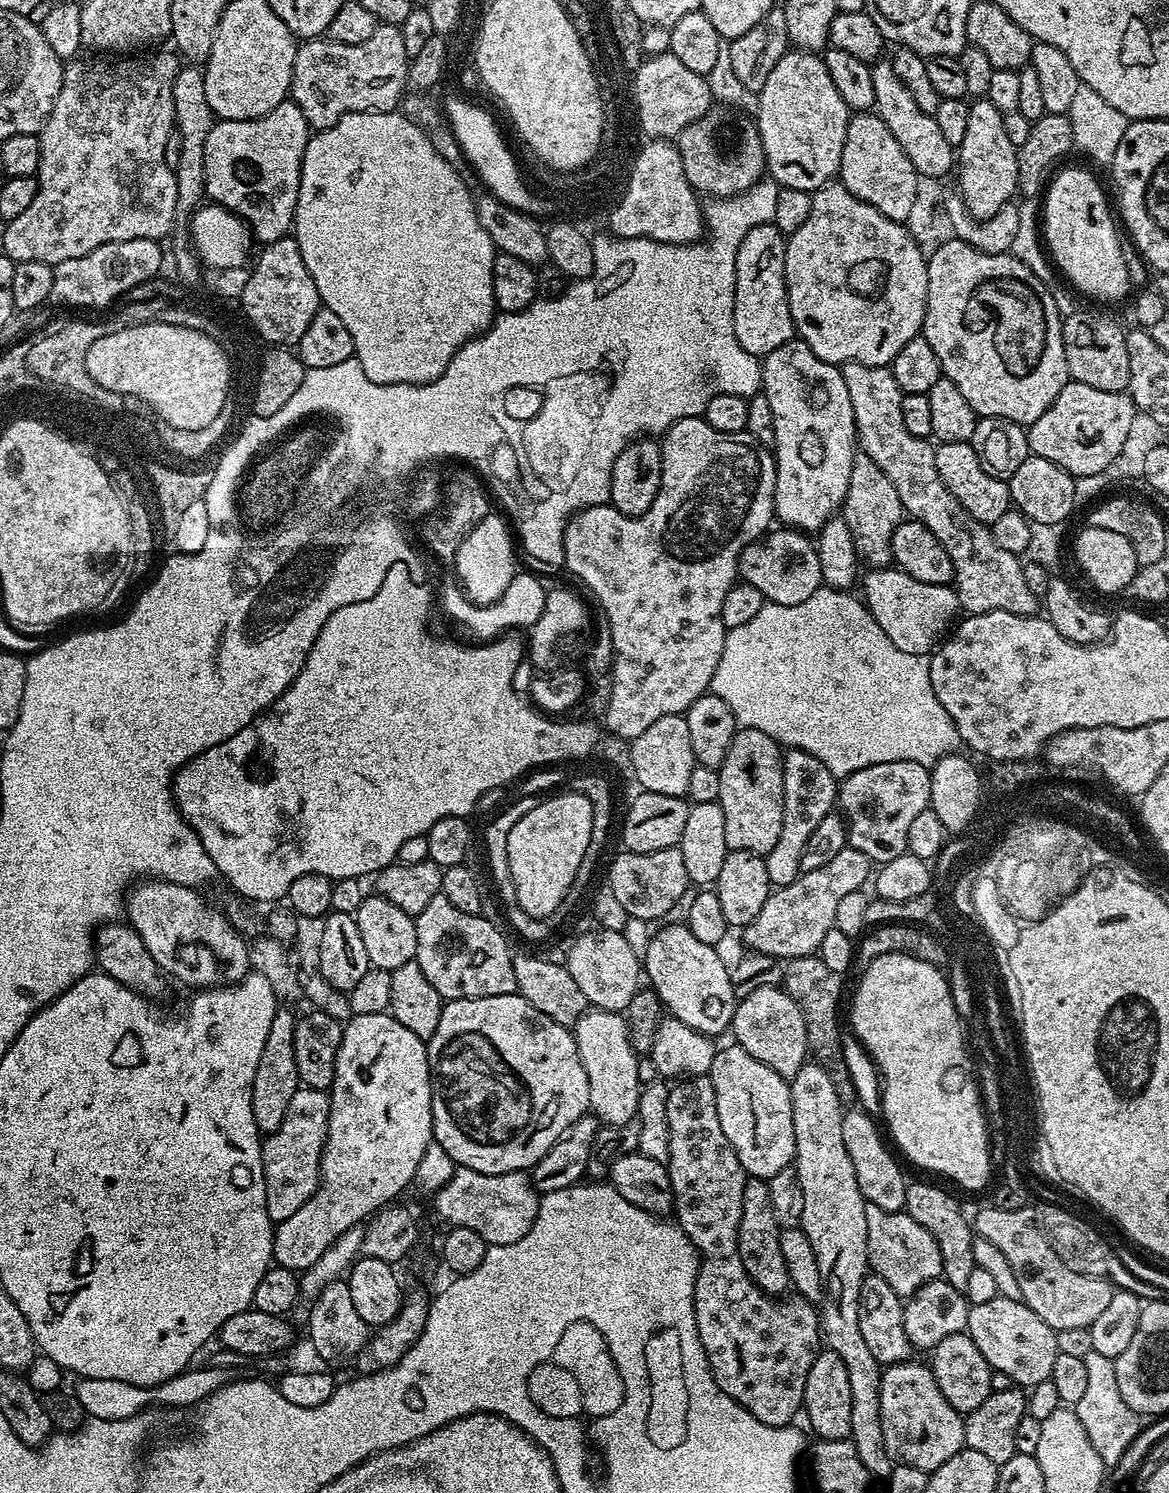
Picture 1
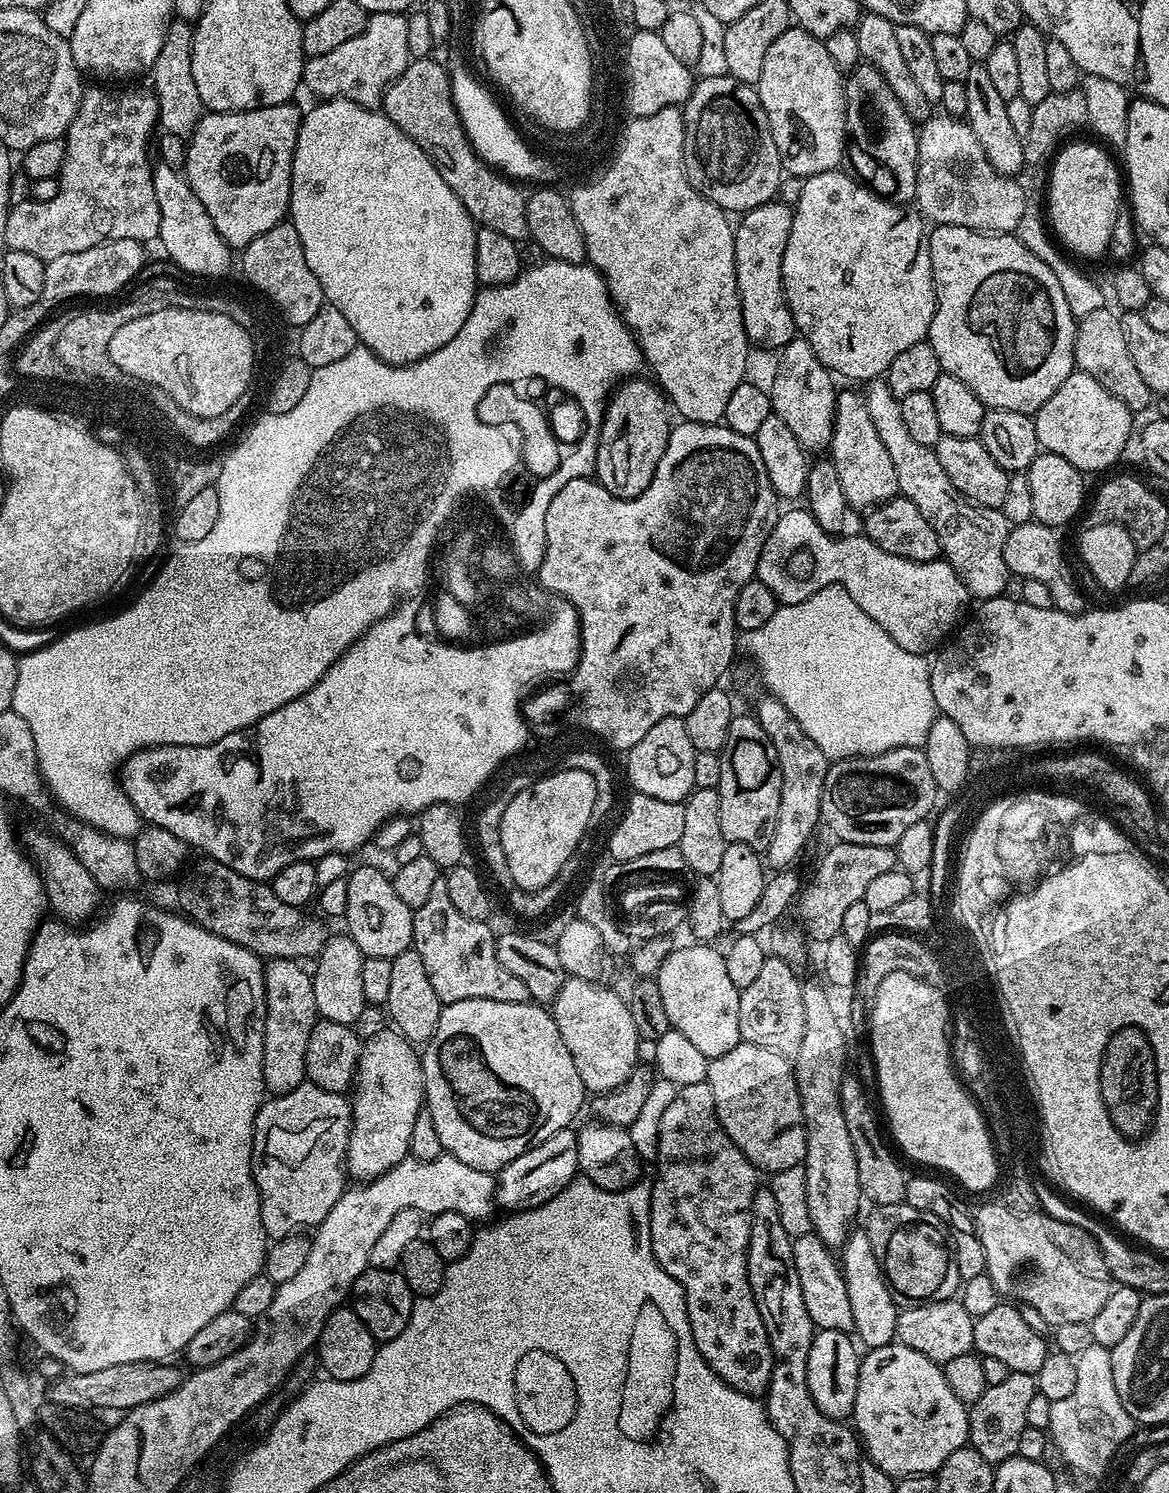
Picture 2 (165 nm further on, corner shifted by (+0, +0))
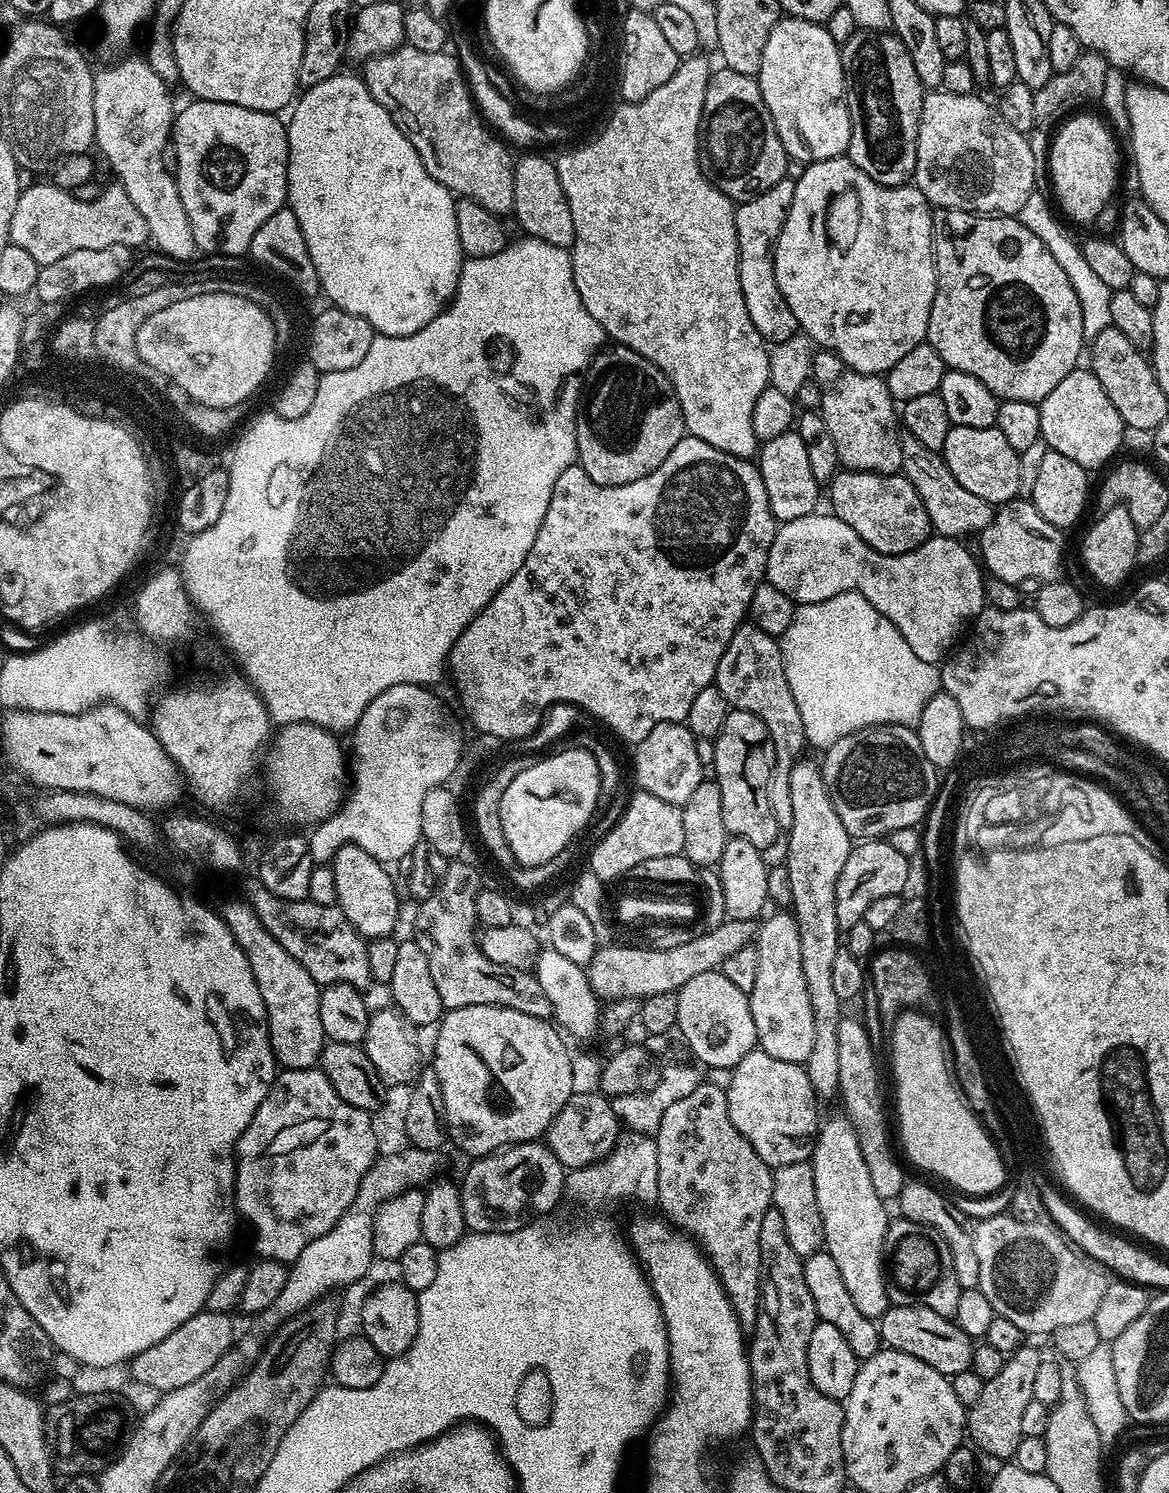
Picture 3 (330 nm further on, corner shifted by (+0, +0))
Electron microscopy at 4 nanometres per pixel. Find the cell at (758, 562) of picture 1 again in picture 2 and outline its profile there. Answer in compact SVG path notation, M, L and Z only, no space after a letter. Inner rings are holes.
M803 507L793 512L781 511L774 530L770 530L770 538L766 538L762 546L756 576L770 586L780 604L802 602L826 586L841 584L846 594L850 594L902 650L928 654L939 649L965 619L964 607L970 603L962 578L958 578L948 561L937 558L914 562L882 550L863 534L843 536L822 530Z

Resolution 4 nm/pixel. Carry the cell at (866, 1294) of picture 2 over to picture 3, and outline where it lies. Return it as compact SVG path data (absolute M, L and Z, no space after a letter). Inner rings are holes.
M837 1114L819 1125L810 1157L814 1174L814 1194L818 1194L818 1210L822 1214L822 1230L824 1231L824 1248L838 1262L838 1270L842 1274L842 1282L846 1282L846 1291L854 1306L858 1306L866 1318L879 1321L890 1305L888 1302L888 1282L884 1263L884 1235L890 1223L890 1215L885 1201L874 1194L874 1185L870 1183L870 1173L866 1170L866 1158L862 1158L862 1150L858 1146L858 1138L854 1134L852 1124L847 1116Z

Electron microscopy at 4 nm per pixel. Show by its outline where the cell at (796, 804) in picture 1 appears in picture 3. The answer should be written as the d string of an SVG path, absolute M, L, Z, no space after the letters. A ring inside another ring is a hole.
M745 622L730 638L730 646L726 646L726 654L722 654L722 662L718 662L718 670L714 687L728 699L733 709L741 712L749 712L758 718L762 718L762 726L770 730L770 742L774 742L774 770L768 783L768 797L774 818L782 830L787 830L794 818L794 809L790 806L790 770L801 759L803 748L806 748L804 739L804 727L802 726L802 714L798 714L798 702L794 702L794 694L790 694L790 682L786 682L786 670L782 662L780 645L777 637L758 630L758 626L751 622Z

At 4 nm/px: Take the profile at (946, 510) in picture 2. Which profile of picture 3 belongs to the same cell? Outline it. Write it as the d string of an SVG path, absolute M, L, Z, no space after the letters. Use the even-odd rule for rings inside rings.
M904 434L900 436L902 445L902 474L918 490L918 498L922 498L922 506L926 506L926 514L932 523L933 533L950 536L953 538L965 538L973 532L979 534L994 518L993 505L988 504L982 498L970 494L950 474L943 455L934 450L926 450L914 437Z

